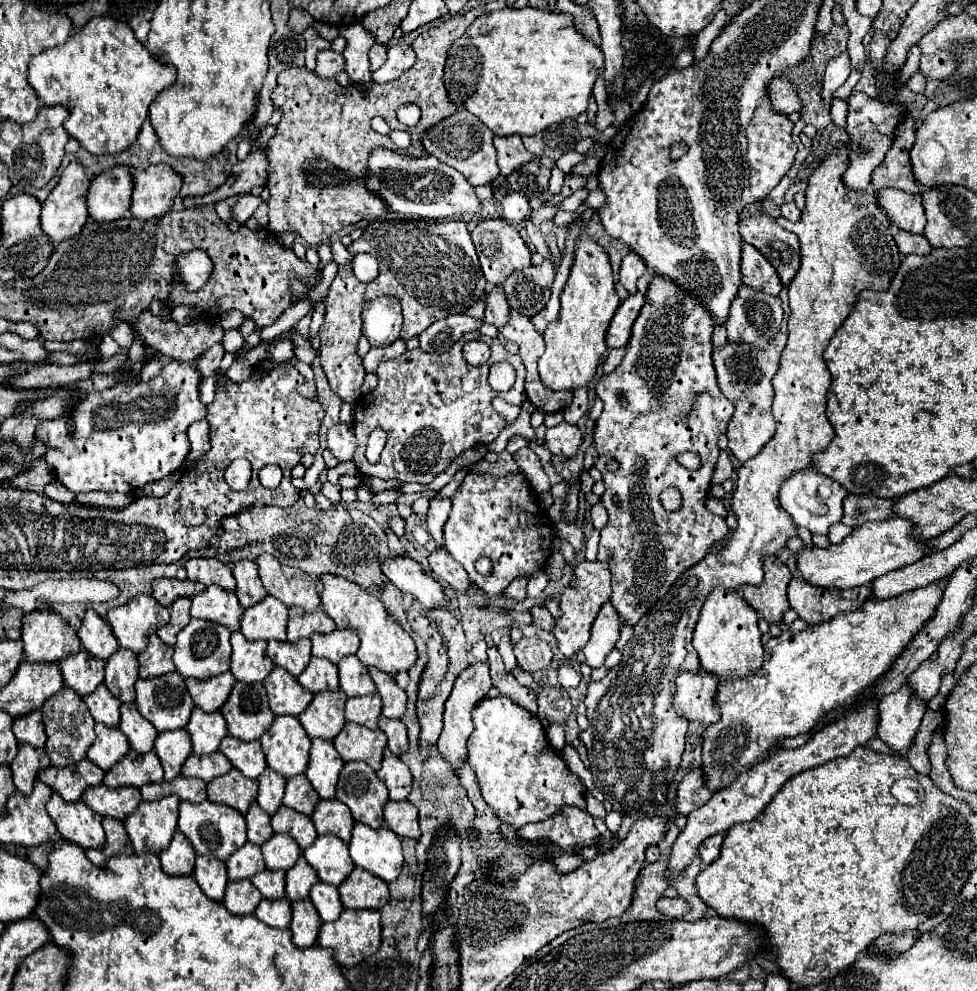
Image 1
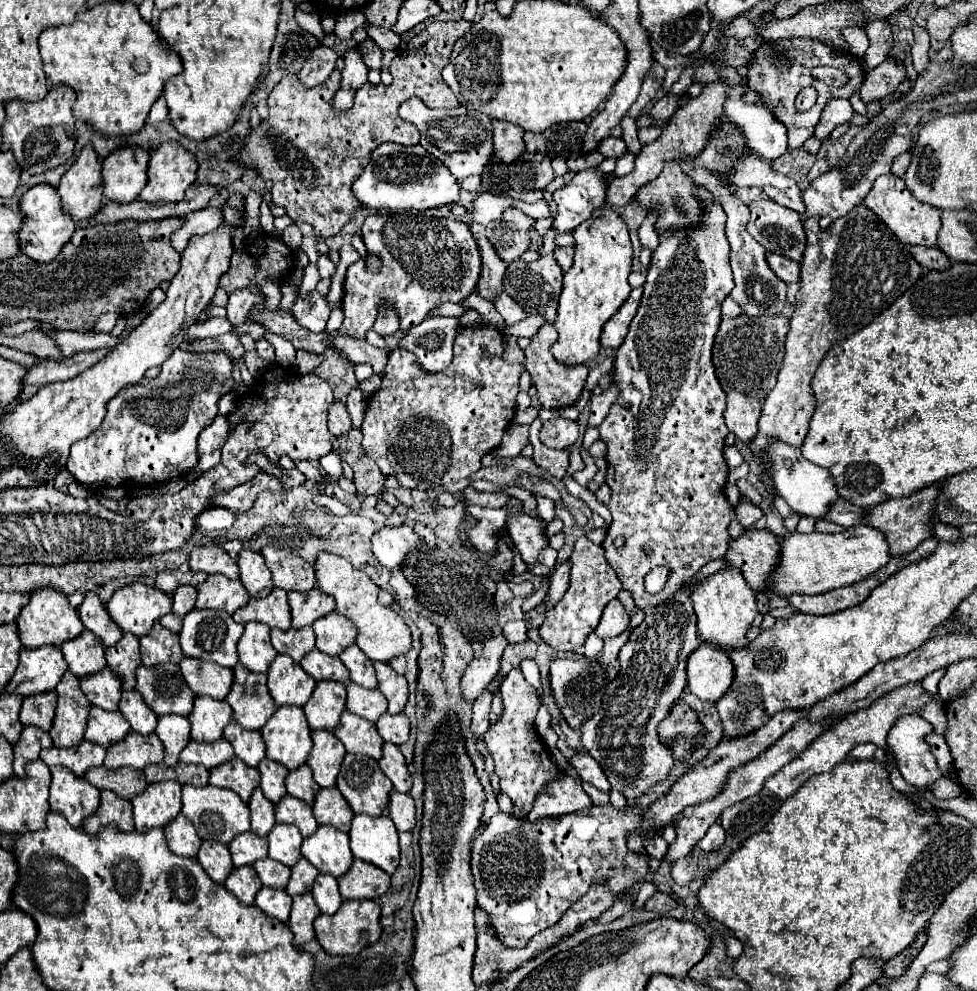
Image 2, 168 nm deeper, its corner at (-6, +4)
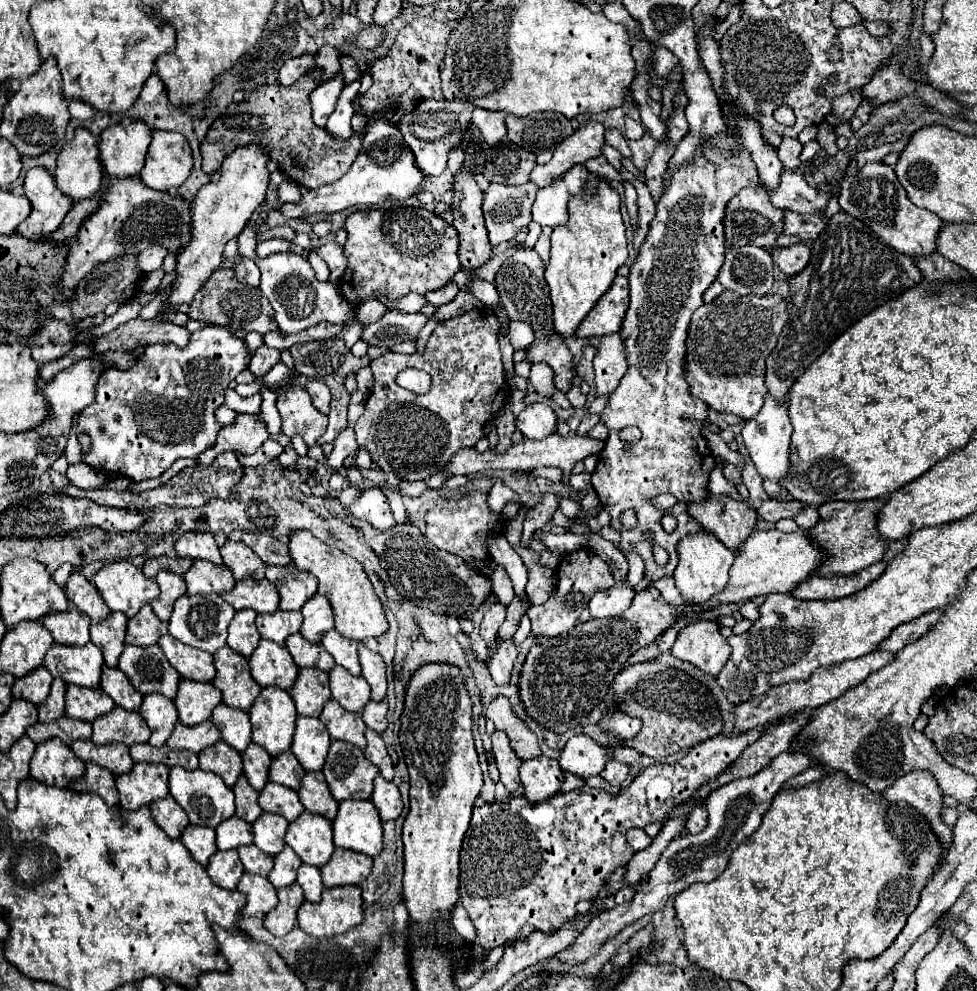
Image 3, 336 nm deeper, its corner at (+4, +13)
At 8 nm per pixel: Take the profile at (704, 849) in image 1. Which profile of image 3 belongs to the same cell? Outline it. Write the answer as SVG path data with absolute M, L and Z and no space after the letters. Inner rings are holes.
M705 808L693 810L687 818L687 832L697 834L697 832L703 832L705 828L707 828L707 810Z

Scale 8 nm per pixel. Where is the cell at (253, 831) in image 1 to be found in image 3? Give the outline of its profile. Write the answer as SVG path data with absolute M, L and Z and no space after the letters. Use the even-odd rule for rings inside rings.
M241 774L237 784L233 786L233 792L235 792L235 806L237 806L237 816L247 820L247 822L255 822L263 810L261 806L257 804L257 792L251 788L251 784L247 782L247 778Z

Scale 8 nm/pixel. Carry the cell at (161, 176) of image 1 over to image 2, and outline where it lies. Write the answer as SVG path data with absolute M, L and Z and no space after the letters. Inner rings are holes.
M165 141L159 145L149 161L149 179L139 193L141 201L181 201L187 187L197 179L197 161L191 151L187 151L177 141Z

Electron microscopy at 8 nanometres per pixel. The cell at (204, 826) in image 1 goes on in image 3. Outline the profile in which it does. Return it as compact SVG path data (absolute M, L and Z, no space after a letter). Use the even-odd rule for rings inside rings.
M173 766L169 774L169 794L177 800L177 804L187 812L189 822L195 826L209 826L217 828L223 820L235 816L235 802L233 802L233 790L225 786L225 782L205 770L185 770L181 766Z

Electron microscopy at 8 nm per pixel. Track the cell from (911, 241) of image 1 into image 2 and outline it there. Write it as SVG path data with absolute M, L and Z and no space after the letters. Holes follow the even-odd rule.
M915 247L911 249L911 255L919 261L921 267L925 269L931 269L931 271L945 271L947 267L951 267L951 261L947 255L943 255L937 247L931 247L931 249L923 249L923 247Z

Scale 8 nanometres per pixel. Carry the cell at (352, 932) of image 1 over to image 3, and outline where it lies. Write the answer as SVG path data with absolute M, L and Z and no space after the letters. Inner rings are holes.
M359 886L327 888L319 904L303 902L297 922L303 932L315 938L329 938L347 932L363 922L363 896Z

